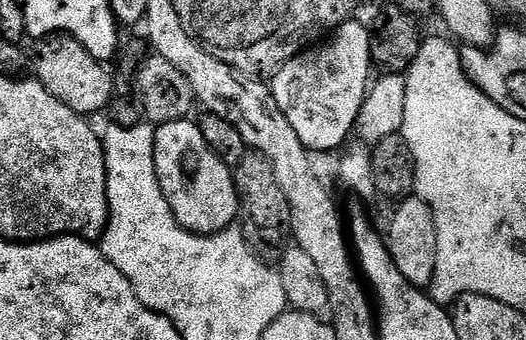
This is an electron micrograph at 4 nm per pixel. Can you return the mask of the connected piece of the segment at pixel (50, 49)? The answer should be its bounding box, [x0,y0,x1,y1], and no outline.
[34,33,115,117]

